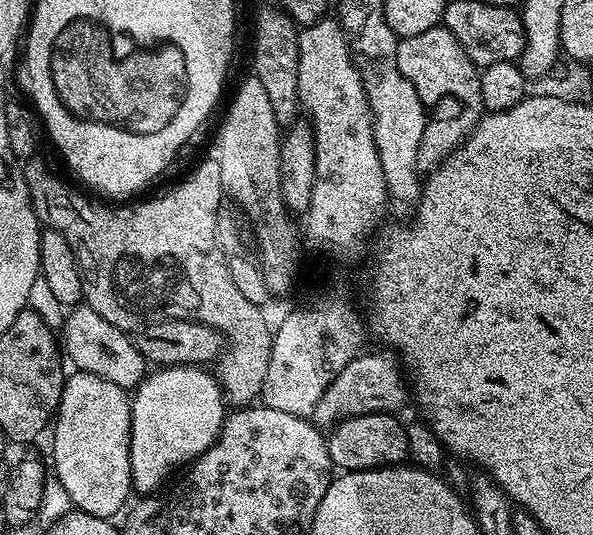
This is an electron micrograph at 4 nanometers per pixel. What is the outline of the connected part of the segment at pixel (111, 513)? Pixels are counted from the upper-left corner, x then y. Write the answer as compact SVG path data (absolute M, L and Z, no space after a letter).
M73 371L66 376L65 386L63 387L63 395L61 402L55 414L55 420L51 425L51 434L53 433L53 467L51 469L55 472L55 479L63 487L63 491L67 491L69 496L70 506L74 510L86 513L87 515L95 515L96 517L103 517L106 519L116 518L116 513L121 508L126 508L125 500L128 499L129 493L133 489L133 480L131 479L131 455L129 454L129 436L131 435L131 427L133 426L133 411L131 408L131 397L126 390L121 389L115 383L111 383L107 379L103 379L99 375L91 375L90 373L82 373L80 371Z

